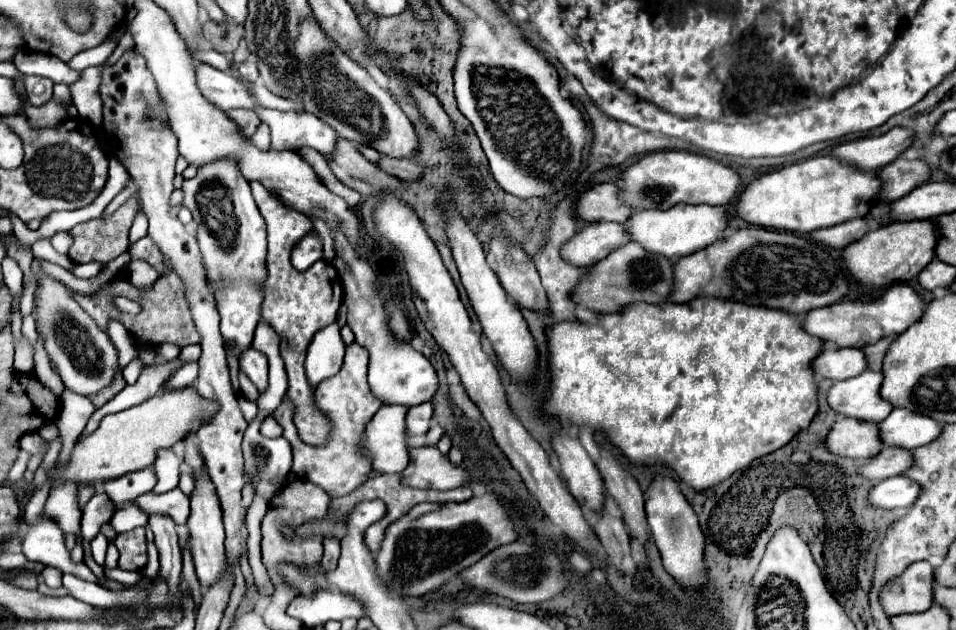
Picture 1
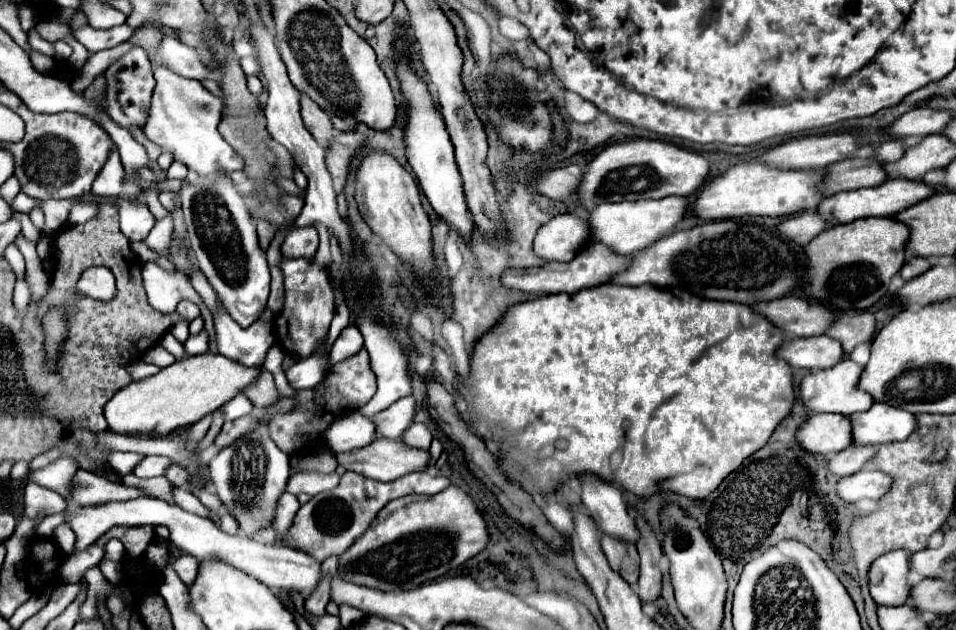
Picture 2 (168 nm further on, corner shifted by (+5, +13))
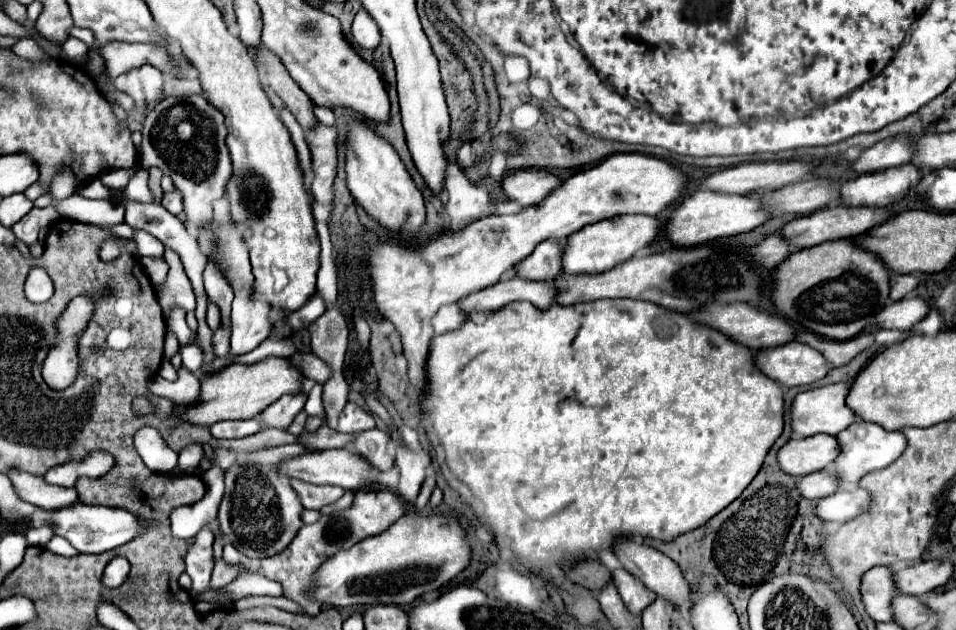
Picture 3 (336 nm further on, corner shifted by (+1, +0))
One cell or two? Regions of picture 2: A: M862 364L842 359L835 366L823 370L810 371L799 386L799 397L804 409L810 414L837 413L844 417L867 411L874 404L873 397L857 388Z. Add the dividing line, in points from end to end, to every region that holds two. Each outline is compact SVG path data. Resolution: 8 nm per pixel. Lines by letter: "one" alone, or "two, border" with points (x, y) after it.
A: one

